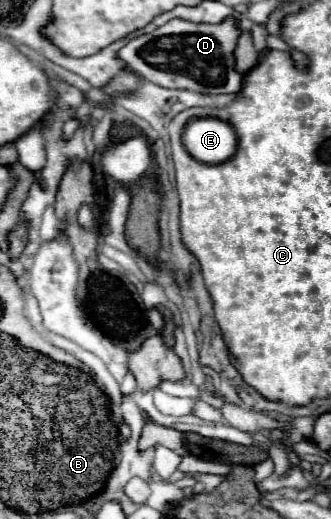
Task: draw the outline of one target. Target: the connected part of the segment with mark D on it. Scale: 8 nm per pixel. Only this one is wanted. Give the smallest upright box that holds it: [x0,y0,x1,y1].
[121,17,245,95]

